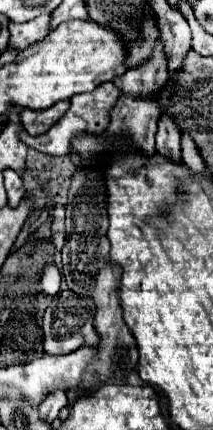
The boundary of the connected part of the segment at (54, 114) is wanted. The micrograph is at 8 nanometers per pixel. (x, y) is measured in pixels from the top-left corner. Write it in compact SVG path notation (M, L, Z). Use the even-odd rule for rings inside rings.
M59 101L43 111L21 109L21 125L29 135L43 135L67 113L67 109L69 109L69 101Z

